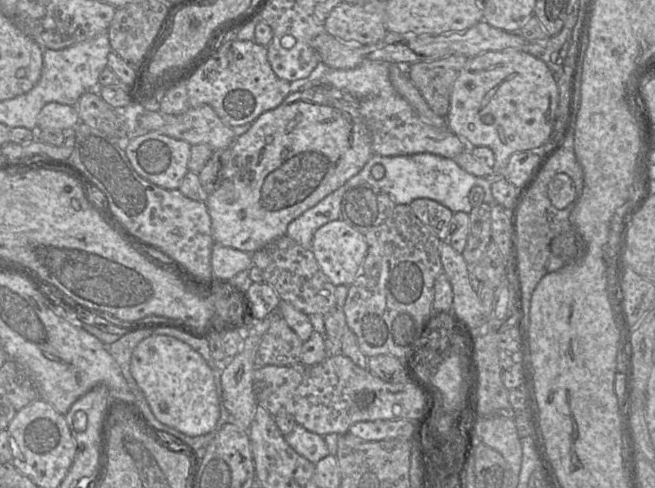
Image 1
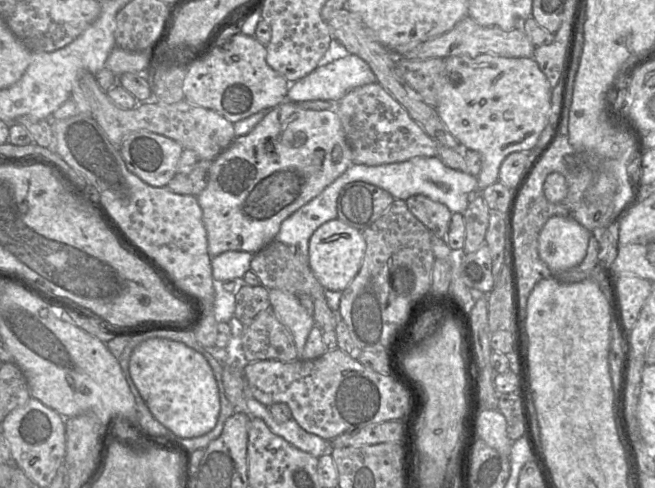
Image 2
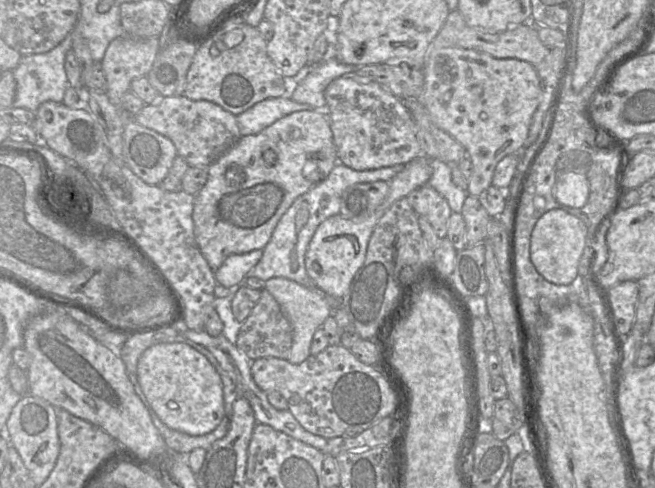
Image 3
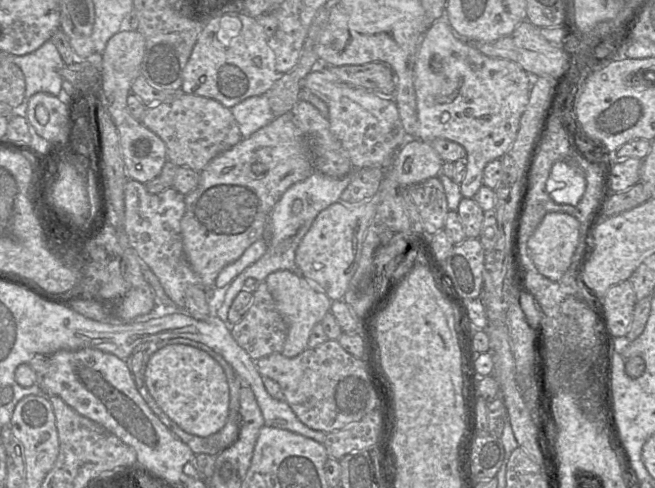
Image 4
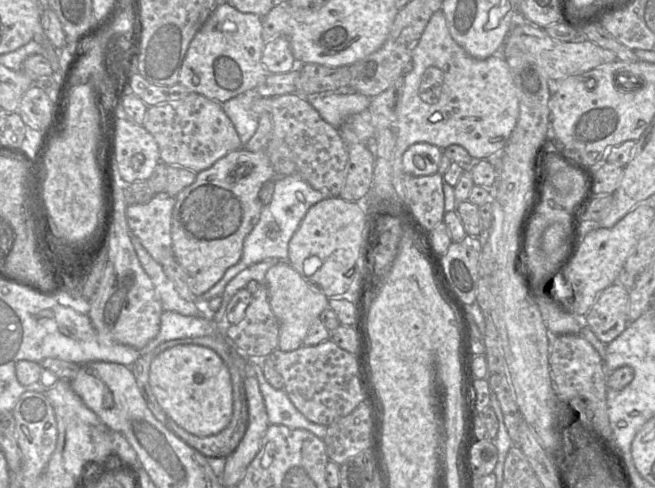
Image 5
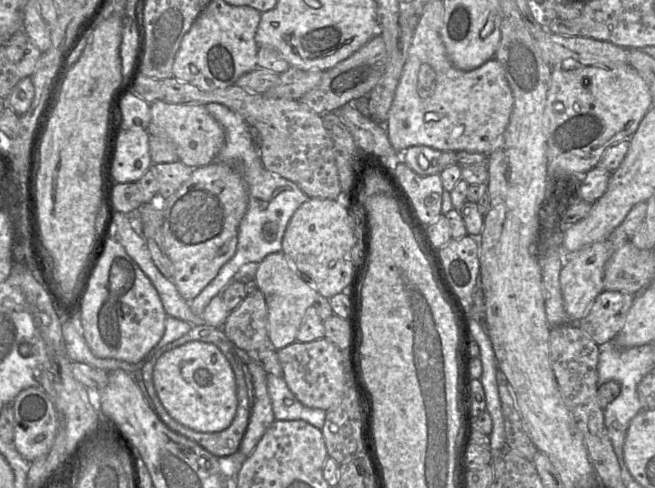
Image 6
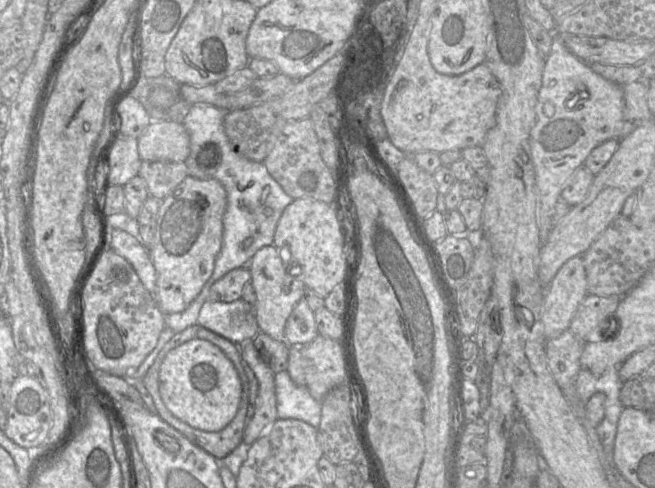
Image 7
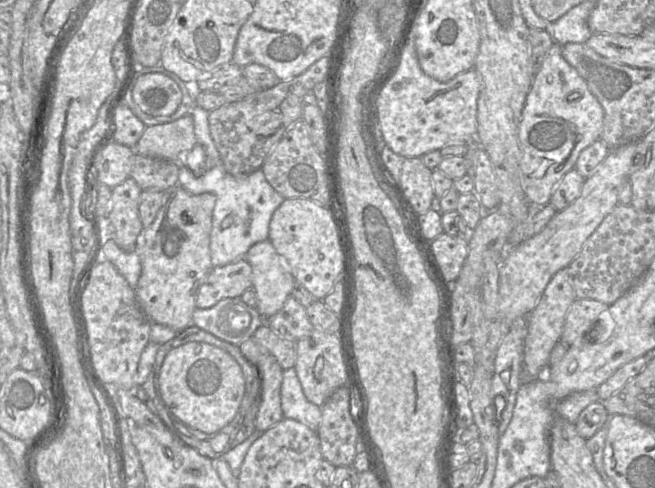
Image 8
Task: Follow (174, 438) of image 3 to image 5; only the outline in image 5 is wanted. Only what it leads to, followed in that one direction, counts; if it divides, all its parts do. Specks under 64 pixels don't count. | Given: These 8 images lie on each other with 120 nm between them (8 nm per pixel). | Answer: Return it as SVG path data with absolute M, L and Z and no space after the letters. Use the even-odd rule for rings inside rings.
M244 364L242 373L238 368L227 365L233 389L233 412L229 424L218 434L199 437L190 434L180 427L169 416L166 427L190 447L196 449L205 457L227 457L238 446L245 434L248 423L248 409L245 402L244 381L247 377L247 366Z

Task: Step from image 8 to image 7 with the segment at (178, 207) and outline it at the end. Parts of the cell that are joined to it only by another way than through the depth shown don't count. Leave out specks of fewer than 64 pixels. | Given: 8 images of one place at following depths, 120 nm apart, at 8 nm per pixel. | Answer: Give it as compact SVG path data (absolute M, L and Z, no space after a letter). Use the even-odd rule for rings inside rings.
M187 175L161 202L154 239L148 250L156 270L155 300L164 315L179 313L188 308L211 277L222 246L223 215L227 194L216 179L198 179Z

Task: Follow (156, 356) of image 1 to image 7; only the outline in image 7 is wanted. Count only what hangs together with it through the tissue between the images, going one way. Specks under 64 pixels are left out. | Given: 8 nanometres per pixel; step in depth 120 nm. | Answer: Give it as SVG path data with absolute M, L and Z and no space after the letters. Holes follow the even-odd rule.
M194 338L172 349L159 372L159 391L166 408L195 429L216 432L235 417L241 401L242 383L231 360L211 342Z

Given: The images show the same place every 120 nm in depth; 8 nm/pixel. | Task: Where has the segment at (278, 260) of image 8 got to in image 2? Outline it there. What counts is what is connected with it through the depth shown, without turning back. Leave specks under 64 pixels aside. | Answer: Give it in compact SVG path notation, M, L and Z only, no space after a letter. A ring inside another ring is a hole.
M269 289L269 302L278 319L290 330L299 359L315 325L313 316L301 305L296 295L279 289Z

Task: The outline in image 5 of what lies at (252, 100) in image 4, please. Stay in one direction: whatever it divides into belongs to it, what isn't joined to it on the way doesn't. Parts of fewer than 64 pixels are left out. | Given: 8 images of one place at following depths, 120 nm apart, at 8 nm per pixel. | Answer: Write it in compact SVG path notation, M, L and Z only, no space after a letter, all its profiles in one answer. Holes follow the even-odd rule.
M248 91L221 104L239 135L242 147L252 138L259 123L259 115L250 110L254 95L254 91Z

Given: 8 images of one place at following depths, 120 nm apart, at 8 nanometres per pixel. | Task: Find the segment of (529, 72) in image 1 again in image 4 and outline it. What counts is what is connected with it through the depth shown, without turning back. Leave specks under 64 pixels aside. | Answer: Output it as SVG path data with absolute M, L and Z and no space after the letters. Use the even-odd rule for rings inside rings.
M446 16L439 17L427 29L419 42L414 68L418 127L417 138L429 141L442 138L456 142L466 150L466 174L459 184L463 197L473 198L483 186L486 165L500 159L516 139L520 119L528 105L533 77L517 63L503 58L489 57L458 37Z

